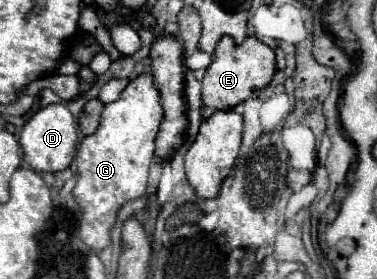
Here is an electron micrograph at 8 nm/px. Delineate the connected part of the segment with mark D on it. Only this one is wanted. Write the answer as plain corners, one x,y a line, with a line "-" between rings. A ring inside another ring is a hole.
49,104
37,110
19,136
19,144
23,148
23,160
37,172
61,172
69,168
77,154
77,122
65,104

